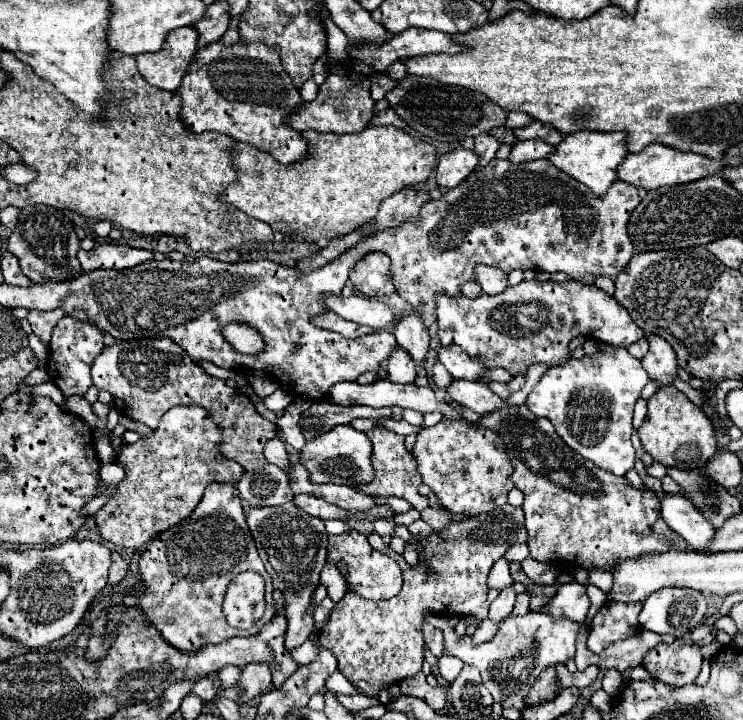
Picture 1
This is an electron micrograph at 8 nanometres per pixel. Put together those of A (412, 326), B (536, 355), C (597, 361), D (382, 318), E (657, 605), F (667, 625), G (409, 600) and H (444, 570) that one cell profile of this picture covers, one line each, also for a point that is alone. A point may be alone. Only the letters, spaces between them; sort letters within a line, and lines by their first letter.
A
B
C
D
E F
G H

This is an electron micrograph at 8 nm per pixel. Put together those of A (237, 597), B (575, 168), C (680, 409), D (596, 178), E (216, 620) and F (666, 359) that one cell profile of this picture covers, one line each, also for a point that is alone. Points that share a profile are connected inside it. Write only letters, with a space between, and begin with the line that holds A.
A
B D
C
E
F

